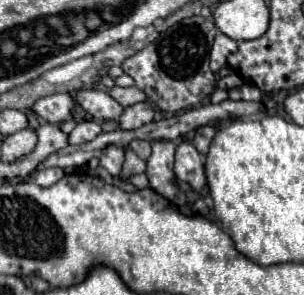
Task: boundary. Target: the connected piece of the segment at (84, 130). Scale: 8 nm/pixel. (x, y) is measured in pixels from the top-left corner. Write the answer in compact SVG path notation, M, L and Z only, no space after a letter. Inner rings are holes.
M84 121L78 123L76 129L68 135L70 145L80 145L80 143L88 143L88 139L96 139L96 135L102 133L102 125L96 121Z

